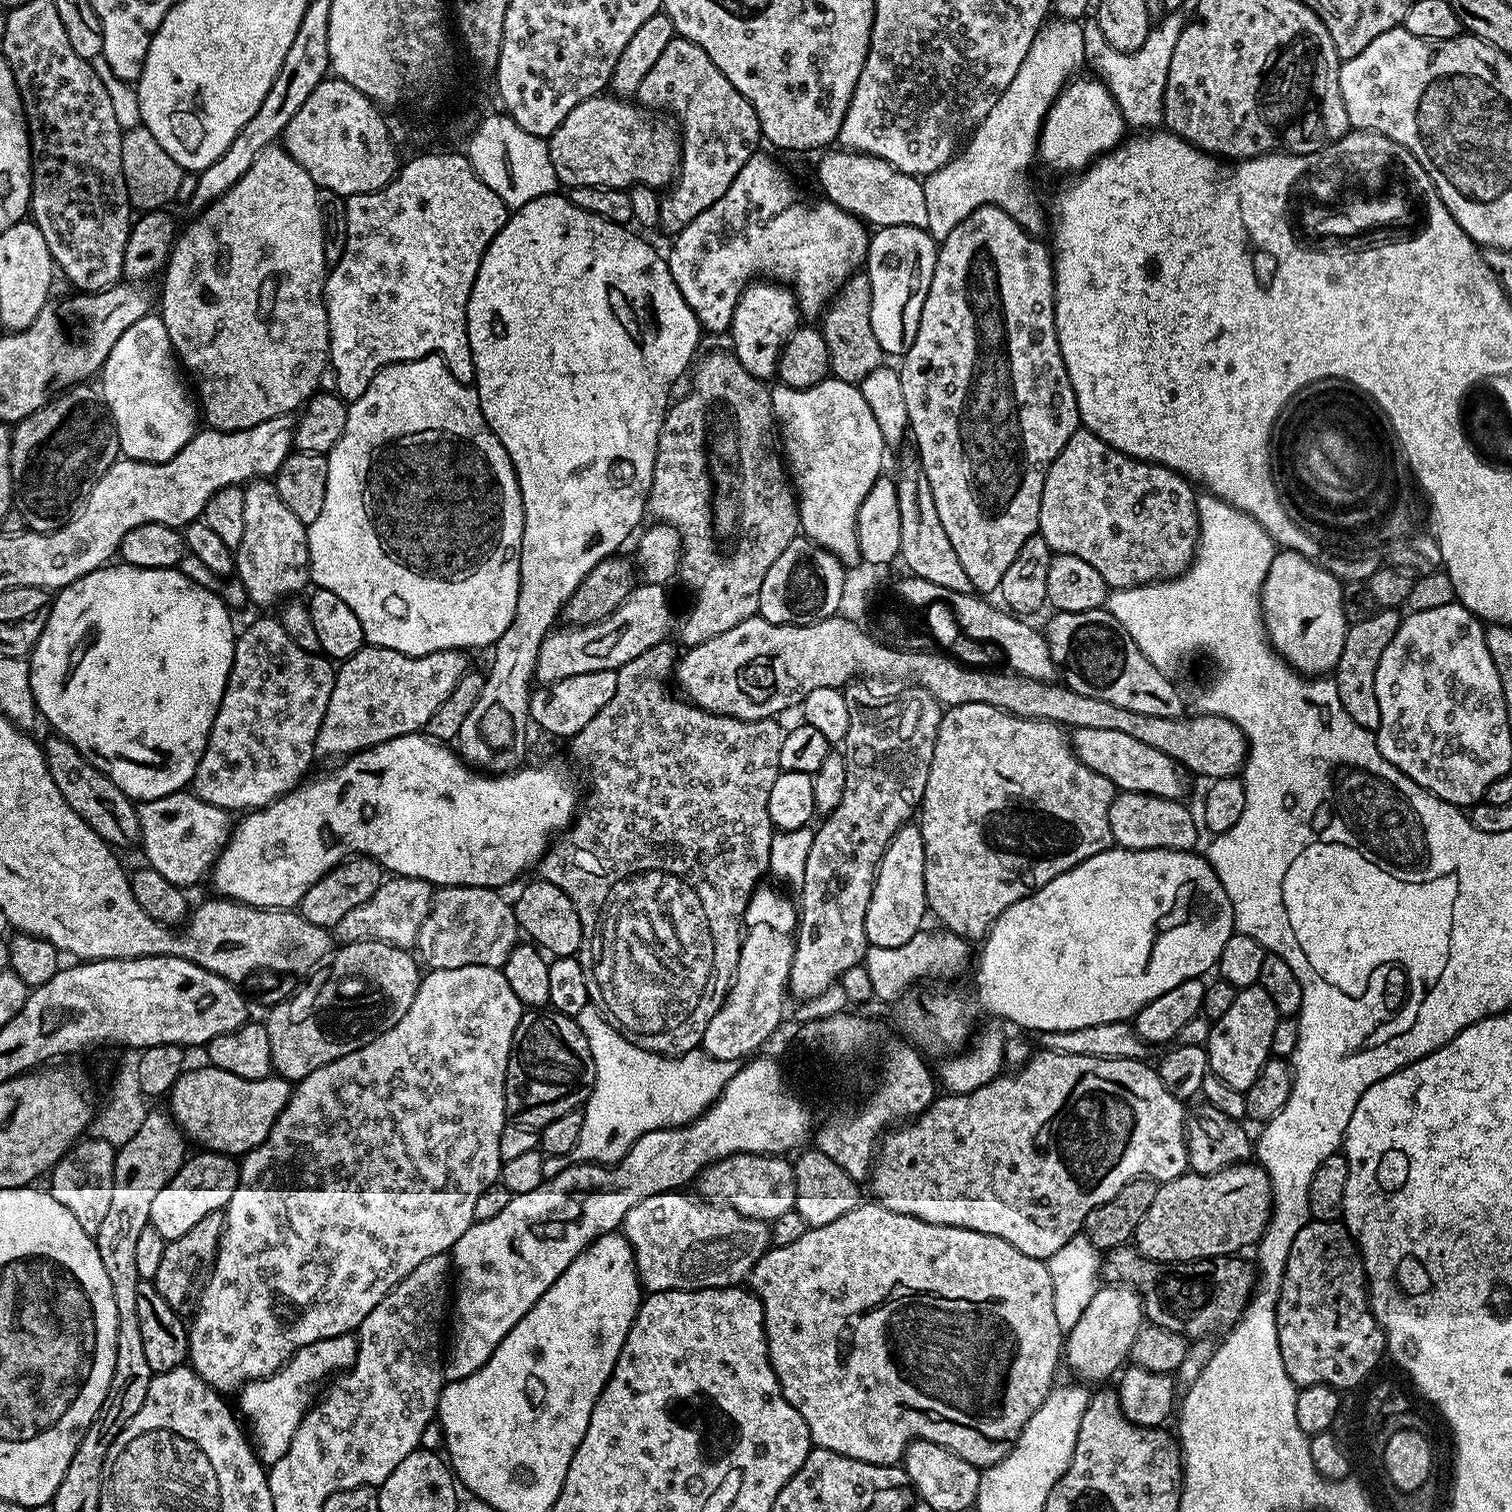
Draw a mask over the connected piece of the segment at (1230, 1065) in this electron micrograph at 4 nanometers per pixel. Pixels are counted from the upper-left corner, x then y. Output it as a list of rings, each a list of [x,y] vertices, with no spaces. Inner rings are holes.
[[[1259,983],[1239,989],[1226,1014],[1211,1021],[1206,1043],[1209,1072],[1222,1078],[1222,1082],[1226,1082],[1230,1090],[1242,1093],[1250,1090],[1254,1078],[1258,1078],[1258,1070],[1262,1070],[1262,1066],[1272,1056],[1270,1042],[1274,1039],[1274,1026],[1278,1026],[1281,1018],[1274,1002]]]

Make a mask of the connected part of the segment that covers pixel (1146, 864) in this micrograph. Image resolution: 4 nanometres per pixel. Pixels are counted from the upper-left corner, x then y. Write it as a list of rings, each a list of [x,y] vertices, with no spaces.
[[[1113,846],[1102,854],[1094,854],[1094,858],[1086,858],[1078,866],[1066,870],[1066,874],[1058,874],[1046,886],[1026,898],[1014,902],[1014,906],[1006,906],[1002,914],[992,924],[992,929],[984,937],[980,948],[980,961],[976,964],[976,996],[980,1004],[992,1016],[1001,1016],[1012,1024],[1017,1024],[1025,1033],[1039,1034],[1052,1031],[1081,1030],[1082,1027],[1100,1026],[1103,1023],[1122,1023],[1131,1021],[1154,998],[1162,998],[1166,990],[1174,990],[1174,986],[1182,986],[1187,980],[1198,980],[1207,977],[1207,972],[1220,963],[1222,946],[1232,937],[1236,927],[1234,914],[1230,906],[1230,898],[1226,898],[1226,890],[1214,874],[1210,862],[1203,855],[1196,856],[1195,851],[1179,852],[1165,848],[1150,850],[1130,850]]]

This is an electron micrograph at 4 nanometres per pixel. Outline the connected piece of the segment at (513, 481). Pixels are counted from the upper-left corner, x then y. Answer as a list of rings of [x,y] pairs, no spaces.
[[[435,354],[401,364],[387,364],[372,379],[366,394],[348,404],[346,430],[342,430],[342,438],[338,438],[327,458],[326,502],[322,502],[322,514],[307,525],[311,583],[316,588],[330,590],[330,594],[338,594],[338,598],[354,610],[358,622],[362,622],[364,639],[371,647],[398,650],[407,656],[425,656],[438,650],[473,650],[495,645],[496,640],[506,634],[506,626],[512,624],[518,606],[524,511],[516,471],[502,442],[498,442],[482,414],[475,387],[458,382],[444,365],[444,359]]]

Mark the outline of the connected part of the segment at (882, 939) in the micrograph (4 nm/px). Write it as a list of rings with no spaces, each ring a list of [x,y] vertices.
[[[916,822],[903,824],[894,834],[886,854],[876,871],[874,890],[870,894],[870,906],[866,906],[866,938],[874,947],[898,947],[918,934],[925,927],[924,916],[929,915],[926,898],[924,867],[926,850],[922,846],[920,825]]]

